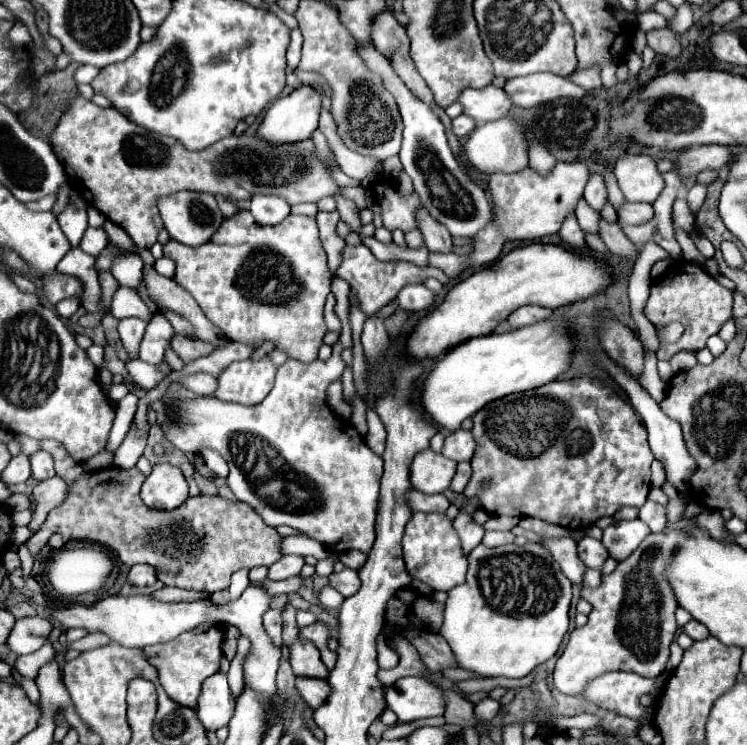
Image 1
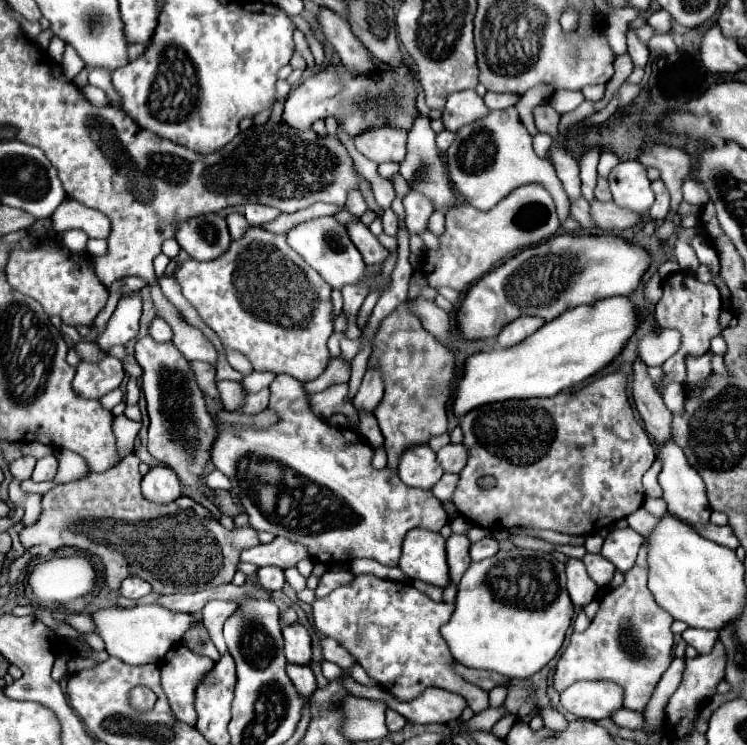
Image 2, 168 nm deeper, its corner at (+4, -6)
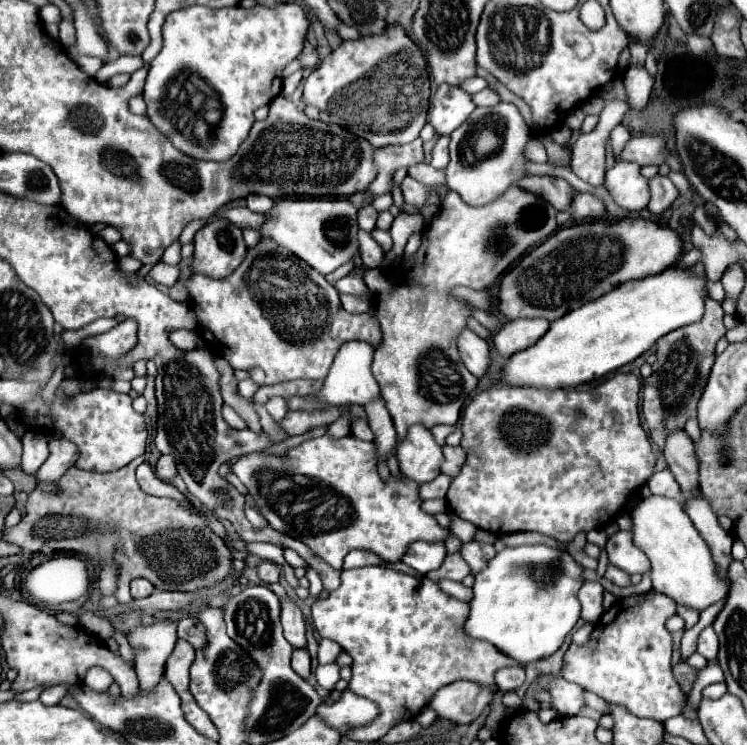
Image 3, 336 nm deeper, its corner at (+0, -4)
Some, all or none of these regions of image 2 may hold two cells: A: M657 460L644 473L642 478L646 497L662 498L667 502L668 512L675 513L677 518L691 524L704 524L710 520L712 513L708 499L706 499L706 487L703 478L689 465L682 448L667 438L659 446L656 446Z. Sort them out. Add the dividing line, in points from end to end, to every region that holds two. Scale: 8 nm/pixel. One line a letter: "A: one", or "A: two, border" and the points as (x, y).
A: two, border (657, 461), (661, 463), (661, 468), (657, 473), (657, 481), (662, 497)

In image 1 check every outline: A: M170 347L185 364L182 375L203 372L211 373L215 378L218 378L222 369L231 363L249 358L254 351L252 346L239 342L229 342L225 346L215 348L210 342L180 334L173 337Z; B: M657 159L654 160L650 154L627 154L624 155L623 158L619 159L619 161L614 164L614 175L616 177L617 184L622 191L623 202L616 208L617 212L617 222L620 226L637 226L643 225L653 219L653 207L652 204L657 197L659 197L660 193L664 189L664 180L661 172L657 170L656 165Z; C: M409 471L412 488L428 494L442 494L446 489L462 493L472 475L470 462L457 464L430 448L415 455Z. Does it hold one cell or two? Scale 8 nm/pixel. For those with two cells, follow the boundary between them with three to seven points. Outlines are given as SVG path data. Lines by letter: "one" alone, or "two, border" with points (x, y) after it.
A: two, border (216, 348), (209, 354), (200, 356), (185, 365)
B: two, border (623, 200), (643, 201), (651, 204)
C: two, border (458, 464), (448, 485), (449, 488)

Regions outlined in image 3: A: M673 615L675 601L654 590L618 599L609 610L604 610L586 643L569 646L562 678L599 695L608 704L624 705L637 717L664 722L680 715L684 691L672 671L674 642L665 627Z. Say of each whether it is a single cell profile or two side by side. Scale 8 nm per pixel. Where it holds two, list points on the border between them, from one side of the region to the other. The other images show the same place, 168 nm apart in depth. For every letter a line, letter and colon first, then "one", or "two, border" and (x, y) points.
A: one

